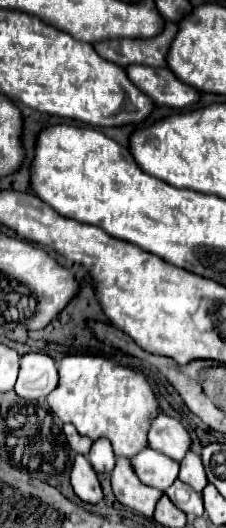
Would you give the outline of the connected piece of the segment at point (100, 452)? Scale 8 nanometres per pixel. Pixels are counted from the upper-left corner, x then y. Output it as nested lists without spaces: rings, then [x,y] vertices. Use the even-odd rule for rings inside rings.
[[[107,438],[95,440],[87,458],[95,472],[111,472],[115,466],[115,454],[113,454],[111,442],[107,442]]]

